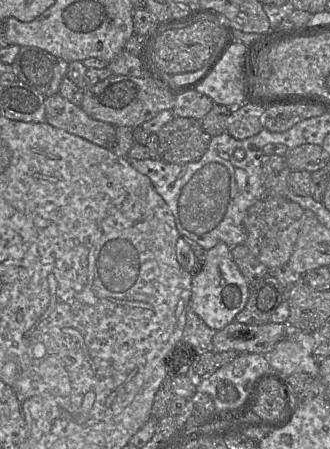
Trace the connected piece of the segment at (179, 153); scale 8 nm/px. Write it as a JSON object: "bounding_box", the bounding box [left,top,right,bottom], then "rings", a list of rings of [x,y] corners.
{"bounding_box":[157,117,211,165],"rings":[[[175,117],[157,133],[159,159],[171,164],[184,165],[202,158],[211,136],[204,131],[200,120]]]}

